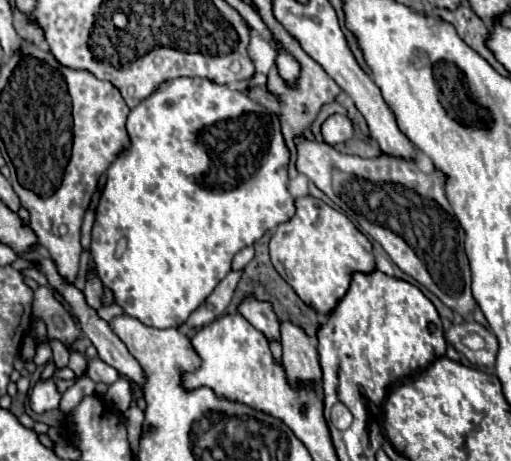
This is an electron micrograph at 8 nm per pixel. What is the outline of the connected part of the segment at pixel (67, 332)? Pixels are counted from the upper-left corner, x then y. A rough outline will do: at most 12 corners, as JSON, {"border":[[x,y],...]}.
{"border":[[48,287],[34,291],[32,313],[48,327],[46,341],[72,343],[80,329]]}

